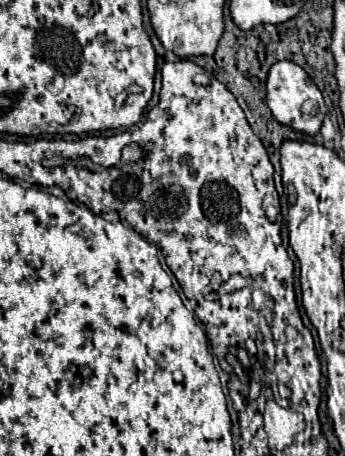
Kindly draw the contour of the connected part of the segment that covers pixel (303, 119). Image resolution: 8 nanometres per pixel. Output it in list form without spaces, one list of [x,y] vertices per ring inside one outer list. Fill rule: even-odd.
[[[279,61],[271,67],[267,77],[267,105],[273,113],[273,117],[295,131],[301,131],[305,135],[317,135],[321,129],[321,123],[325,119],[325,103],[323,95],[317,89],[317,85],[309,79],[309,75],[295,65],[293,61]]]

